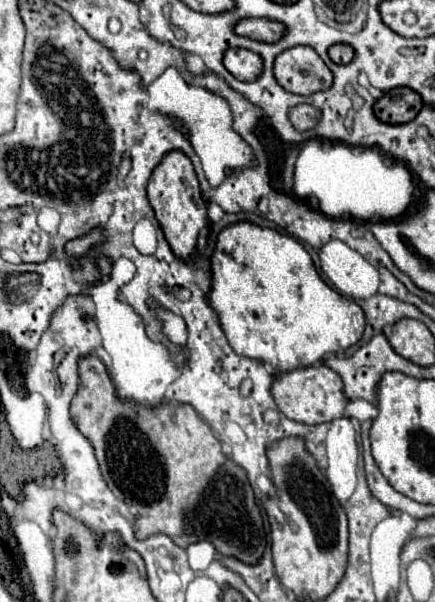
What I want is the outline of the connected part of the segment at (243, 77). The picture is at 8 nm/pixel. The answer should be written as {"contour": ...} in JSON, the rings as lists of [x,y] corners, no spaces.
{"contour":[[[227,49],[223,63],[239,81],[255,81],[263,71],[263,59],[247,49]]]}

